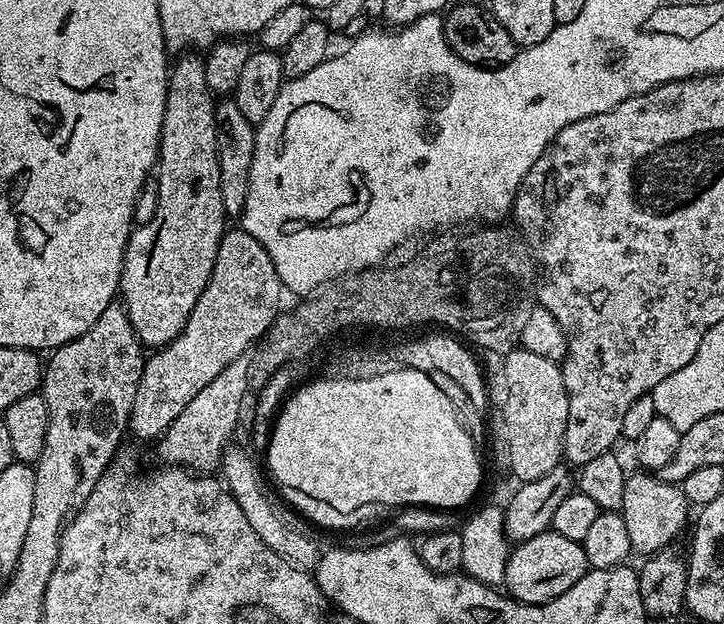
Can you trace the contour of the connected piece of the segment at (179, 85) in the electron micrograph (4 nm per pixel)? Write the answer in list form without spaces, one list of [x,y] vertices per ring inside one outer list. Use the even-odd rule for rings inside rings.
[[[184,54],[177,60],[168,74],[158,171],[154,176],[156,213],[141,228],[133,227],[128,236],[118,289],[136,337],[148,350],[163,348],[186,326],[194,302],[202,298],[202,290],[210,282],[220,239],[226,231],[216,149],[217,101],[206,86],[203,59]]]

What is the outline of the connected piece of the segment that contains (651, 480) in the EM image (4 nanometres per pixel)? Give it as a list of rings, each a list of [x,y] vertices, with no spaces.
[[[636,470],[636,473],[633,471],[626,482],[626,490],[622,493],[622,506],[620,507],[620,512],[626,522],[626,530],[630,533],[630,546],[633,553],[639,554],[641,552],[641,557],[647,558],[653,552],[660,552],[676,542],[672,540],[679,538],[680,531],[684,527],[686,527],[685,529],[689,527],[688,511],[690,511],[688,499],[684,497],[684,491],[677,485],[668,484],[660,479],[659,475],[649,474],[644,470]]]

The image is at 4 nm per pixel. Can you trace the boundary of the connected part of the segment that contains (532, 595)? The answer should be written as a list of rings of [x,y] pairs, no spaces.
[[[549,530],[519,541],[509,551],[503,587],[513,600],[524,604],[545,604],[558,598],[558,594],[566,594],[566,590],[570,590],[570,586],[589,570],[583,543],[570,542],[570,538],[562,538],[562,534]]]

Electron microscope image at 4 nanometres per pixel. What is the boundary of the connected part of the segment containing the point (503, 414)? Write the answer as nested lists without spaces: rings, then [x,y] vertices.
[[[517,347],[515,351],[505,355],[506,380],[508,384],[508,392],[512,392],[512,396],[508,396],[508,404],[499,409],[501,421],[506,424],[509,435],[509,445],[512,447],[512,464],[515,465],[516,472],[519,473],[517,481],[533,480],[534,478],[542,478],[542,474],[550,474],[550,470],[561,467],[562,457],[564,454],[564,435],[566,434],[566,418],[568,417],[568,391],[564,385],[564,374],[561,365],[550,358],[541,358],[538,354],[530,354],[525,348]]]

